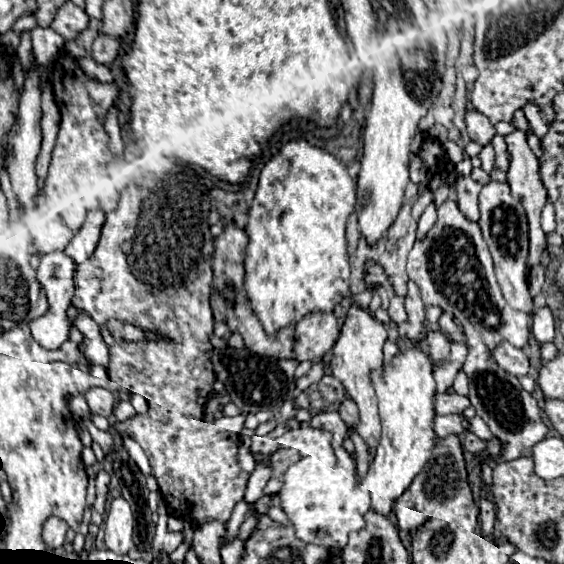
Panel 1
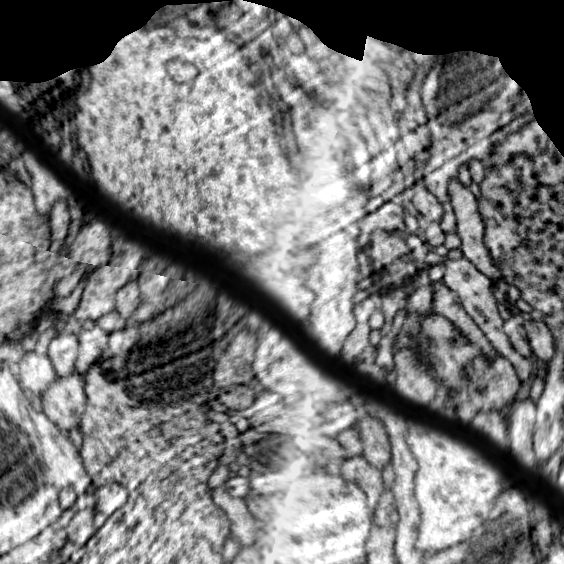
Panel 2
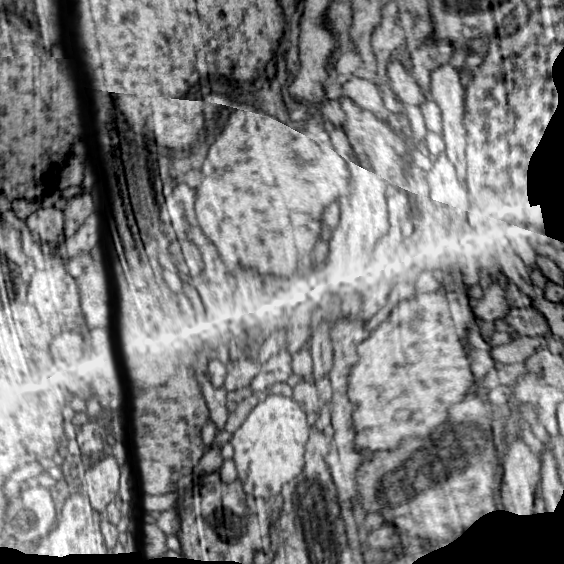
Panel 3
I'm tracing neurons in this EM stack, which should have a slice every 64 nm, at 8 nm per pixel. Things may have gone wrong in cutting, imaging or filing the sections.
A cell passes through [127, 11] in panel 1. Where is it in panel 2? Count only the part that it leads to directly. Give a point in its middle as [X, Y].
[146, 428]

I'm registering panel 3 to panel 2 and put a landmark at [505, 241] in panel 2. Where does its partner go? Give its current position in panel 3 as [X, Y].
[488, 162]

